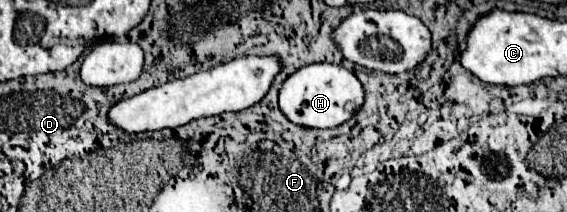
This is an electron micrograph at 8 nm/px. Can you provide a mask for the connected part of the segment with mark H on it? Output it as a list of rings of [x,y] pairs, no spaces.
[[[313,64],[291,74],[279,90],[281,112],[305,128],[335,128],[347,122],[365,102],[365,90],[357,76],[337,64]]]

